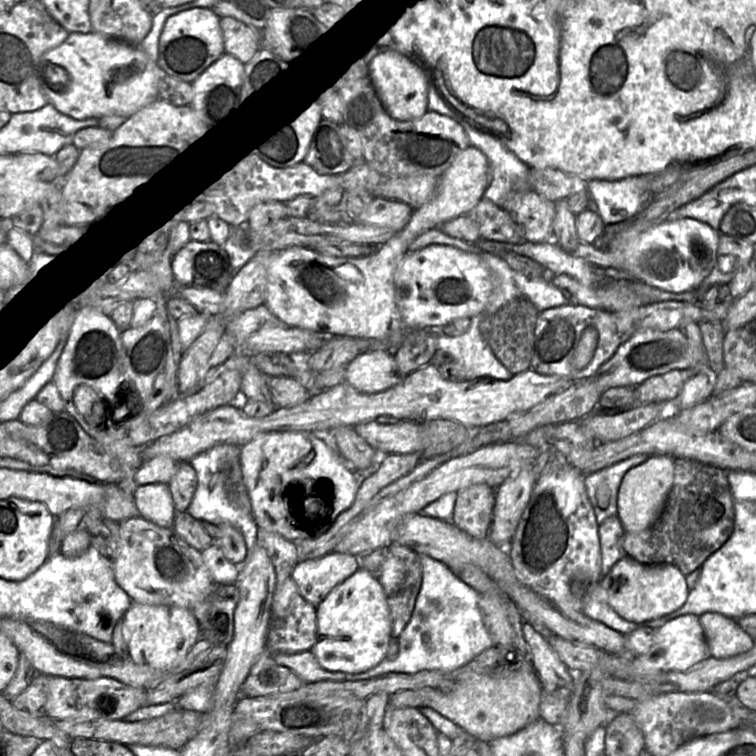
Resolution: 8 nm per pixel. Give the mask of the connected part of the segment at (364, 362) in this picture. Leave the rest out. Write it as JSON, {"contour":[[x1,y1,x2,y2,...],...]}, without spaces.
{"contour":[[373,350,346,364,344,380,362,393,373,394,396,385,402,378,393,352]]}

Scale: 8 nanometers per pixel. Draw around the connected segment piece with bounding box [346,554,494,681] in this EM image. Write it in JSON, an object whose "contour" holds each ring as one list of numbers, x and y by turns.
{"contour":[[425,554,420,555,420,561,423,569,422,587,412,616,398,638,396,656,385,657,375,667,366,671,348,674,347,681,367,680,389,672,450,672,494,646,478,605,478,593,458,578,445,563]]}

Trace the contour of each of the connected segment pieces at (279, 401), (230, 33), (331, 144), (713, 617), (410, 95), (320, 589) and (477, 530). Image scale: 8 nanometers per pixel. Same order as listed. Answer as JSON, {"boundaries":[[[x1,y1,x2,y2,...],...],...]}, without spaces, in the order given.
{"boundaries":[[[268,377,268,388,273,404,280,408,291,408,310,398,308,389,292,378]],[[220,18,225,53,248,63,260,49,260,34,247,24,233,18]],[[322,119,303,162,321,175,336,175,349,171,356,161,339,133,339,124]],[[707,612,699,619,712,658,729,658,747,652,755,645,734,618]],[[387,48,376,55,368,64,368,72,374,90,388,115,397,121,409,121,421,117,427,112,427,89,425,77,416,62,421,61,415,59,405,53,400,53,397,49]],[[332,552,306,561,298,561,290,577,301,596,315,608,331,590,360,568,360,558,349,553]],[[474,484,457,492,451,523,474,538,488,537,495,489]]]}

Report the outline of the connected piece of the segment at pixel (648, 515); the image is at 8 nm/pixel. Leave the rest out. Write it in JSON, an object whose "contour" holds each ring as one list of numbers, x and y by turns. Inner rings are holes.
{"contour":[[661,454,650,456,645,462,625,474,617,499,617,515,625,532,643,531,656,521,672,488,674,468,674,458]]}

